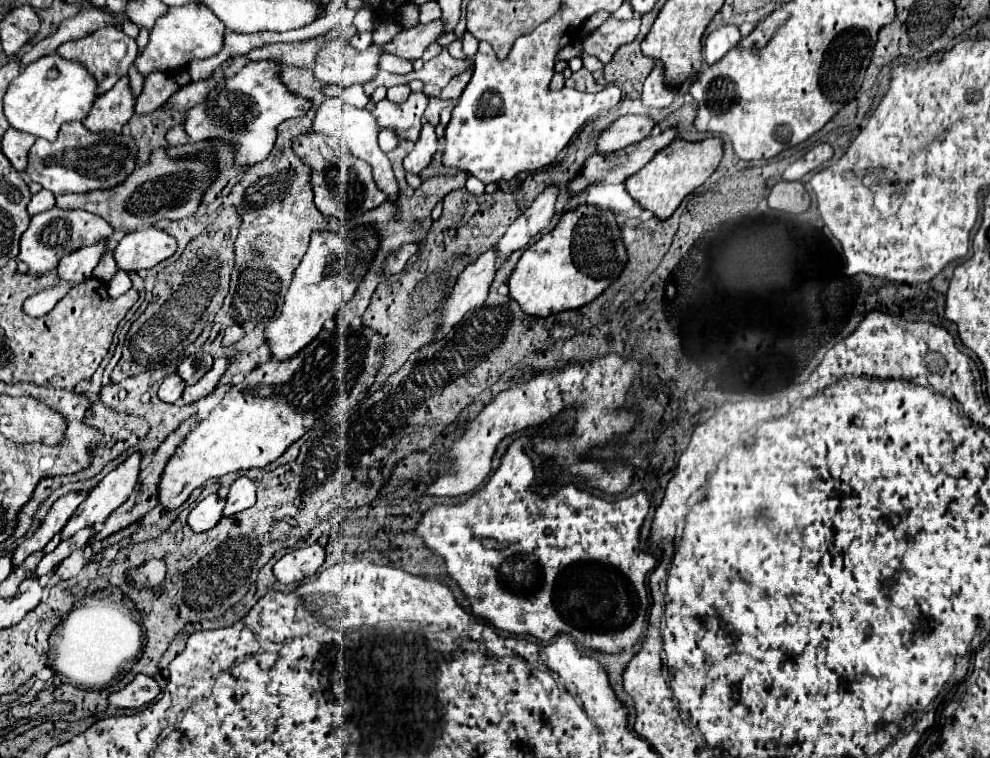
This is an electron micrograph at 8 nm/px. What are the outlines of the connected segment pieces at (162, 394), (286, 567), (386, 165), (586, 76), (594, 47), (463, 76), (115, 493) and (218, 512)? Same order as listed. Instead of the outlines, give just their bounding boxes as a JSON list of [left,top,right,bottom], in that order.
[[157,373,185,403],[273,545,325,583],[313,97,399,203],[565,69,601,93],[583,17,641,65],[439,67,473,99],[61,455,141,541],[187,493,225,533]]

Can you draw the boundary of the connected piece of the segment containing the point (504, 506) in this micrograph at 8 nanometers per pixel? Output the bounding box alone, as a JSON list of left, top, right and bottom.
[415,437,657,659]

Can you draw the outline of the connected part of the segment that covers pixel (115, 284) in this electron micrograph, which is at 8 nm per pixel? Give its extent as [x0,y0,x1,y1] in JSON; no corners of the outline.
[107,271,131,297]

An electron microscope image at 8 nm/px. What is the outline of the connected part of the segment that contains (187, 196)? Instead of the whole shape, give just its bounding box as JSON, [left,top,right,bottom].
[55,149,215,231]

